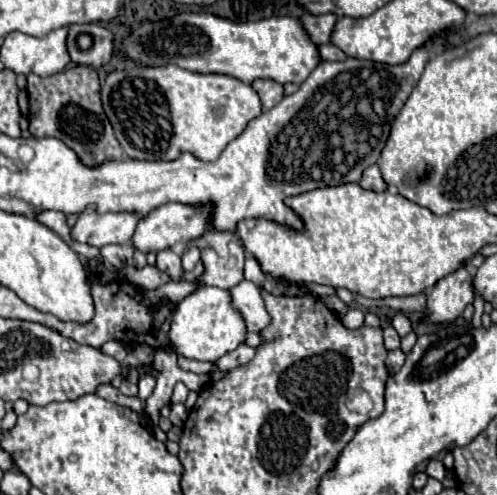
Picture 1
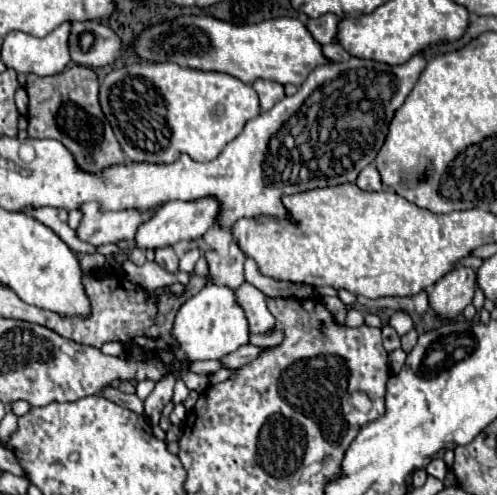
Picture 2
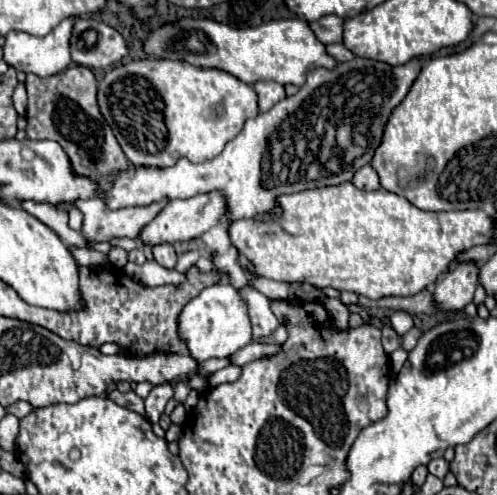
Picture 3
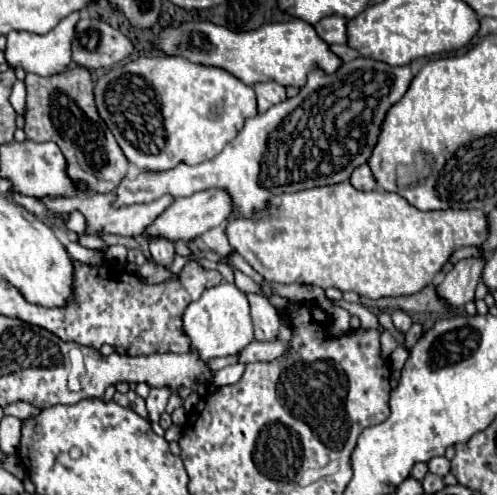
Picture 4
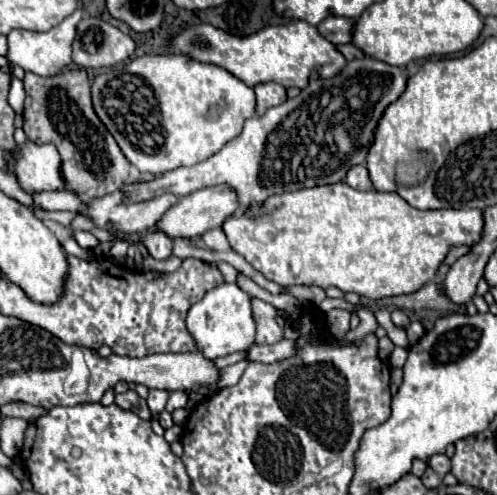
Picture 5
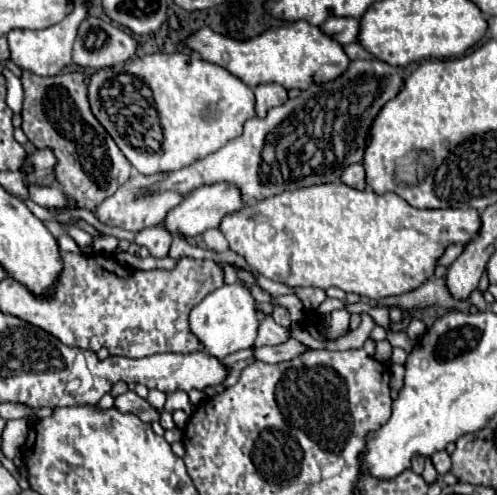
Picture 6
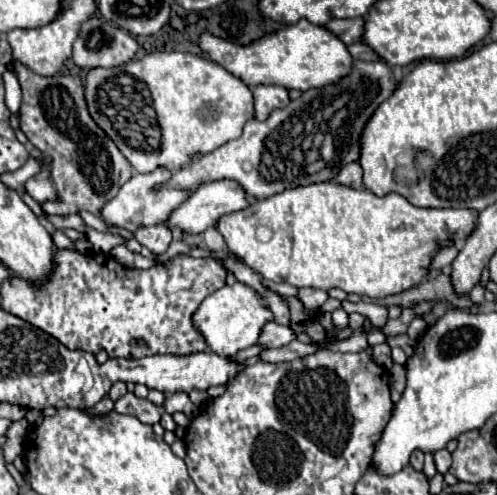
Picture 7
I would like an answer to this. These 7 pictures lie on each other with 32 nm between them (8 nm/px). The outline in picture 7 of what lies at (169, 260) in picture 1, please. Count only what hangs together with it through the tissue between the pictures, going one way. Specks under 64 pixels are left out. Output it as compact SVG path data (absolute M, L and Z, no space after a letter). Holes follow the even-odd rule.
M154 224L154 226L148 226L148 228L138 228L134 232L134 238L142 246L146 246L148 250L160 254L172 242L172 232L170 232L170 228L166 224Z

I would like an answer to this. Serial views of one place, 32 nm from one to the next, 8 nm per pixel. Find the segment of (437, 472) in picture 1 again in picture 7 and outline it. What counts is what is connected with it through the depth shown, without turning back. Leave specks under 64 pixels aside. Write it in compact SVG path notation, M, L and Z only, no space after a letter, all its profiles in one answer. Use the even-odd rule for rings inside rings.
M442 448L442 450L438 450L438 452L434 454L434 460L436 460L436 468L438 468L438 472L446 474L448 468L450 468L450 464L452 464L452 454L450 454L446 448Z

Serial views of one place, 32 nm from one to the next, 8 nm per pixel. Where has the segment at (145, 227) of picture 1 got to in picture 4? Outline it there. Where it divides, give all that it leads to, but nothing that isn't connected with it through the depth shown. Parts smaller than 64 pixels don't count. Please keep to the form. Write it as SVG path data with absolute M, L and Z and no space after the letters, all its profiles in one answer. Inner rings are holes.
M210 188L196 192L188 198L176 198L156 220L152 226L146 228L146 236L164 236L172 242L176 240L194 240L208 232L210 228L220 226L222 222L228 220L228 216L234 212L234 202L232 196L224 188Z

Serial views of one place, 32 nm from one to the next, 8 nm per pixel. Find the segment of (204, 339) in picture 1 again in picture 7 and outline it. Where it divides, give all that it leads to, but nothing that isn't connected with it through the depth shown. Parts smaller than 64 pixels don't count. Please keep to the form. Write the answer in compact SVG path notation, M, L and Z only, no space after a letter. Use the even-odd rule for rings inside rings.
M236 282L232 286L224 286L220 290L216 290L208 298L204 298L200 308L196 310L194 320L196 320L196 326L200 328L200 332L204 332L204 338L208 340L208 348L212 352L222 354L222 356L232 356L238 350L254 346L258 342L262 328L268 322L274 322L274 314L268 306L262 304L258 294L250 286Z

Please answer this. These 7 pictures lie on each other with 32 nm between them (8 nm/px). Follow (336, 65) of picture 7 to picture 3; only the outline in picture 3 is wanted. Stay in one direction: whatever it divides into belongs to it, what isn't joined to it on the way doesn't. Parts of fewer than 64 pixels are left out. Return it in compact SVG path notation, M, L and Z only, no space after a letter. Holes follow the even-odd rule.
M184 18L178 24L166 24L154 30L144 50L154 58L182 58L194 66L218 68L230 72L244 84L258 80L274 80L278 84L302 86L306 74L316 68L336 68L336 58L326 52L326 46L316 38L310 24L302 18L272 20L256 28L230 28L214 20L192 20Z

